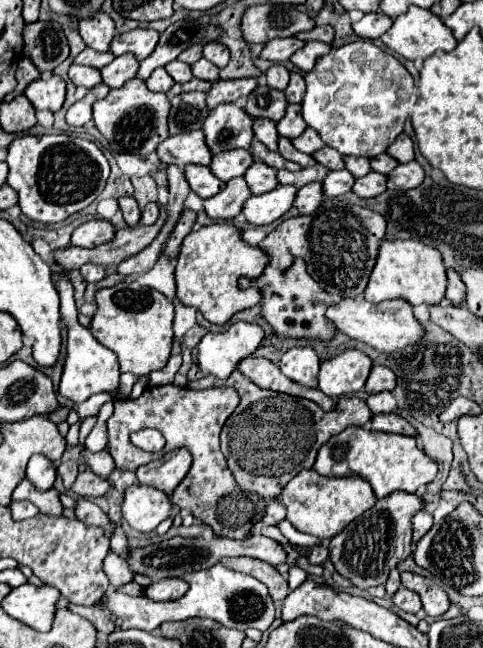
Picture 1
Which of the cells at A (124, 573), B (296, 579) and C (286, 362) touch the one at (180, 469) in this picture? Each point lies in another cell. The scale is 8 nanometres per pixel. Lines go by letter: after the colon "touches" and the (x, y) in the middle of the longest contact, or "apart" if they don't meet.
A: apart
B: apart
C: apart

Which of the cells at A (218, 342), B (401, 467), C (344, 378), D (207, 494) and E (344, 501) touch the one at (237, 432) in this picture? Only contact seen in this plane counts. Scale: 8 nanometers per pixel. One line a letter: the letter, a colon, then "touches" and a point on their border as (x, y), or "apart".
A: touches (228, 376)
B: touches (332, 436)
C: touches (344, 395)
D: touches (220, 443)
E: touches (293, 477)

